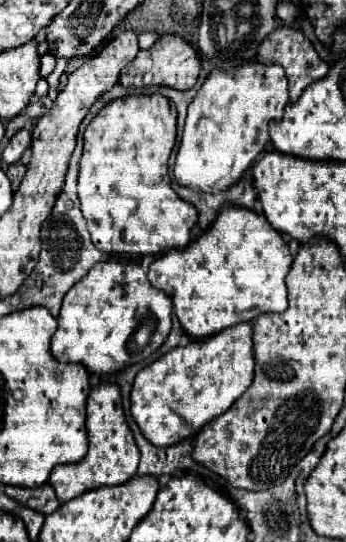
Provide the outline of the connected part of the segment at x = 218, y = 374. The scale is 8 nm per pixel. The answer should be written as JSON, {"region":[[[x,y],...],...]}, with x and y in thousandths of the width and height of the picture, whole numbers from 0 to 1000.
{"region":[[[702,594],[616,624],[558,627],[413,679],[379,720],[379,768],[408,801],[454,827],[558,804],[592,779],[639,768],[714,720],[731,697],[725,598]]]}

